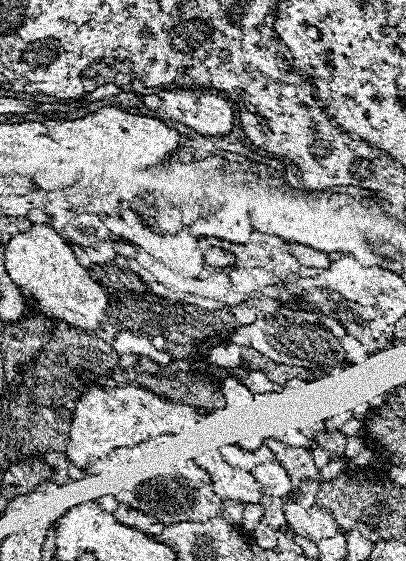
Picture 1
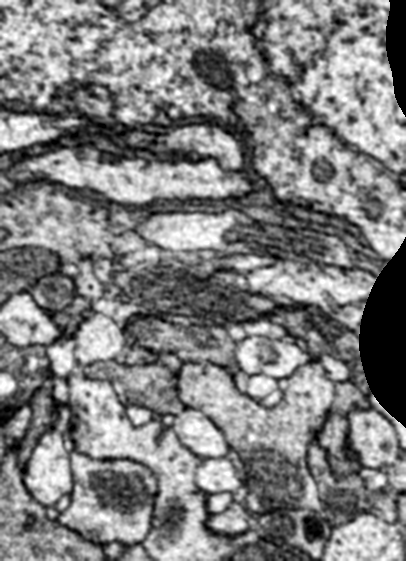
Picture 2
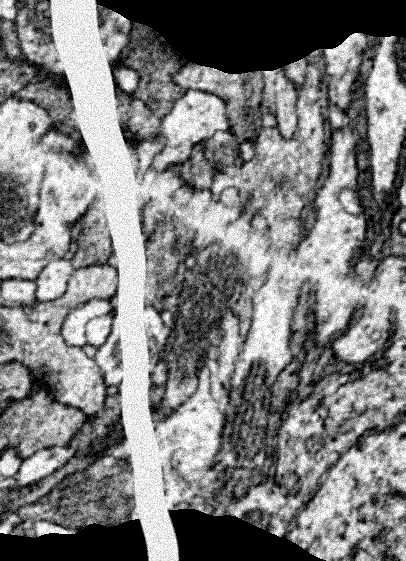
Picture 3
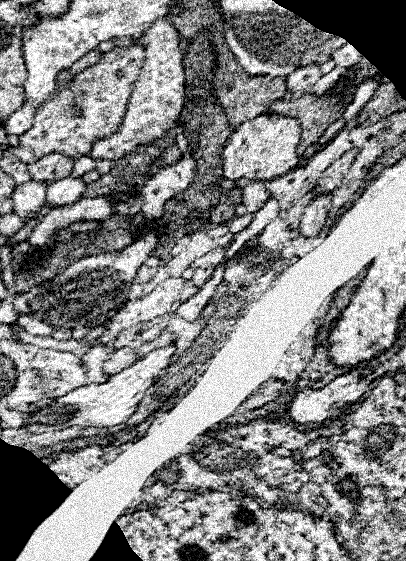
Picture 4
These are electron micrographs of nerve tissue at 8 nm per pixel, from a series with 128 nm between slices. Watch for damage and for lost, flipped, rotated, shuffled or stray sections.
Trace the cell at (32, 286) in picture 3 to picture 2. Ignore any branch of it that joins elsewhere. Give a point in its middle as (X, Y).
(218, 476)

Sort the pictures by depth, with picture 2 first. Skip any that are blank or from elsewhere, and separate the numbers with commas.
2, 3, 1, 4

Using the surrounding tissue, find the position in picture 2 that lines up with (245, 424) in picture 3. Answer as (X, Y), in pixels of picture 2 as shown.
(308, 250)

